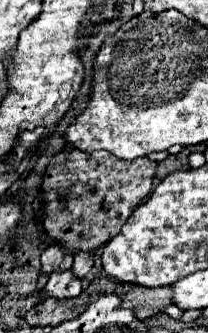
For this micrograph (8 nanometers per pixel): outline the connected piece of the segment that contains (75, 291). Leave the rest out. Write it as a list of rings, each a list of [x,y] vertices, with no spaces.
[[[56,270],[50,274],[46,284],[46,294],[52,298],[74,298],[82,292],[82,280],[74,274],[74,270]]]

